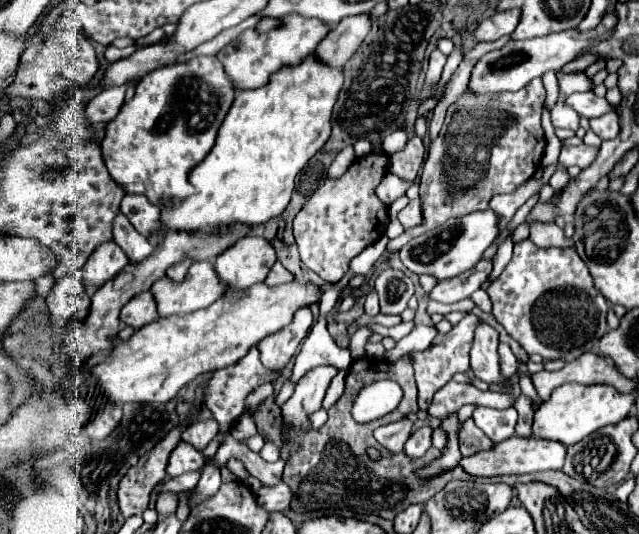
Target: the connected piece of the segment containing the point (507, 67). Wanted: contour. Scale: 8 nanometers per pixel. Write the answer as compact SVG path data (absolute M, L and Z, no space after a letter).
M606 16L606 20L602 20L602 24L594 32L590 32L590 36L582 36L580 32L570 30L570 32L558 32L554 36L534 38L534 40L524 40L524 42L510 40L506 46L488 52L486 56L482 56L476 62L476 66L470 74L468 92L472 92L472 94L516 92L516 90L524 88L528 82L532 82L534 78L540 78L548 70L558 72L566 62L574 60L578 56L578 52L582 48L586 48L586 44L594 44L594 40L600 40L602 36L610 36L612 30L614 30L614 16Z

